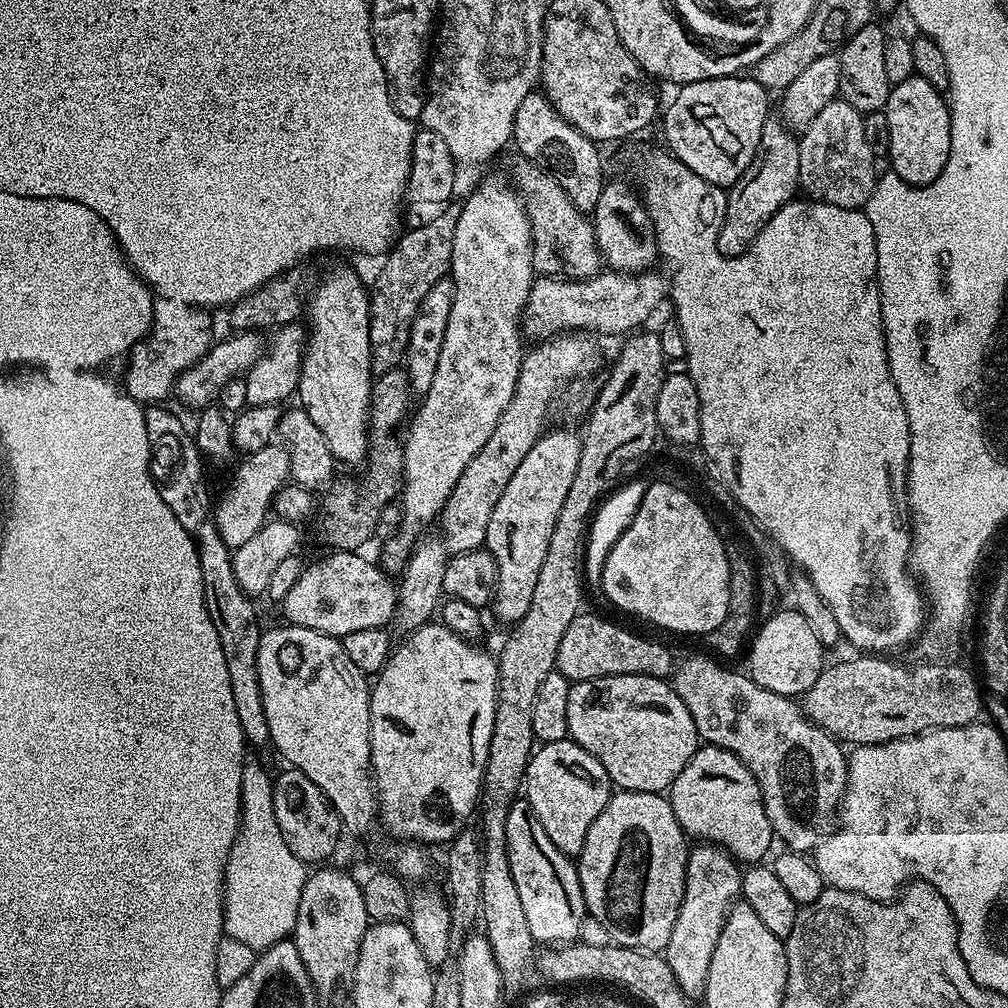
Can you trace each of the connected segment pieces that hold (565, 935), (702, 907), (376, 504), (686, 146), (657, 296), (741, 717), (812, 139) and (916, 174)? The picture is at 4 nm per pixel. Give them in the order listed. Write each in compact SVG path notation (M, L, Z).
M517 799L513 804L510 814L506 818L506 846L508 847L508 857L510 858L510 874L514 874L514 883L518 886L518 894L522 901L522 910L526 913L526 922L530 925L530 934L533 941L540 946L567 946L578 937L578 926L582 924L582 918L586 915L584 906L584 895L582 894L582 886L580 885L580 874L577 865L574 863L573 857L567 856L562 850L558 850L554 846L554 842L550 842L550 838L546 838L546 830L542 830L542 822L538 822L538 818L534 814L534 810L528 804L527 799Z
M701 843L688 854L682 906L678 918L674 918L674 930L670 930L670 942L662 950L665 962L674 970L674 978L684 995L689 998L703 997L706 974L710 974L710 958L714 958L714 946L718 934L728 917L728 911L740 896L742 868L723 848Z
M403 367L390 370L386 374L376 376L372 382L372 406L370 409L370 465L372 464L372 473L368 476L368 488L364 484L359 484L356 480L337 479L331 485L330 490L323 493L324 501L319 501L318 515L324 519L324 536L333 545L336 550L360 550L368 539L373 539L376 531L376 522L379 518L379 512L390 502L397 499L398 493L402 488L404 479L404 442L401 433L396 431L405 423L409 415L408 396L410 397L410 381L407 371Z
M737 74L726 78L685 84L677 92L680 93L669 102L668 109L665 112L663 109L662 112L664 136L668 139L667 151L676 159L681 160L687 168L694 170L698 178L711 184L730 186L756 157L758 142L762 138L762 126L770 119L768 89L761 86L757 80L753 80L751 75Z
M601 270L596 273L595 276L589 276L587 280L566 280L563 278L557 278L555 276L540 276L539 278L533 279L532 289L528 295L528 304L524 308L524 314L522 317L522 332L525 337L536 336L532 338L547 338L550 336L559 336L566 332L578 332L581 334L597 334L601 332L604 336L620 336L623 337L625 334L631 334L644 324L652 316L652 311L659 306L660 303L665 303L666 297L669 295L670 289L668 287L668 281L659 271L649 270L646 272L638 272L635 274L625 274L622 272L613 272L611 270Z
M688 656L681 664L679 661L670 677L672 689L682 702L686 702L686 710L690 710L694 718L701 741L734 754L748 767L750 774L754 774L762 790L766 818L770 818L775 839L779 843L781 840L785 849L811 853L833 831L838 820L840 800L844 797L848 781L845 749L839 740L808 719L803 707L793 697L774 694L774 690L755 684L751 675L743 671L731 672L719 664L719 659L708 656Z
M837 98L822 106L818 118L802 129L798 136L798 174L799 187L805 197L830 206L863 209L878 179L864 120L857 108Z
M913 74L902 82L891 85L888 100L884 103L882 117L888 123L888 160L891 171L906 184L932 184L946 166L950 158L950 130L952 113L948 110L948 101L934 86L918 75Z

